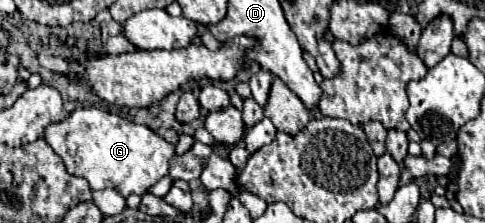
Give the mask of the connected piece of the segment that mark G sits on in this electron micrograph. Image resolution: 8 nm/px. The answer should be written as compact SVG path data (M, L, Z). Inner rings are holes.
M75 108L65 120L49 124L45 128L45 142L55 150L57 156L61 156L67 172L73 176L85 178L89 182L91 190L117 188L123 196L145 194L149 186L153 186L159 178L163 178L167 174L169 158L175 154L173 144L169 144L165 138L157 136L151 128L129 122L117 114L99 110L99 108Z

